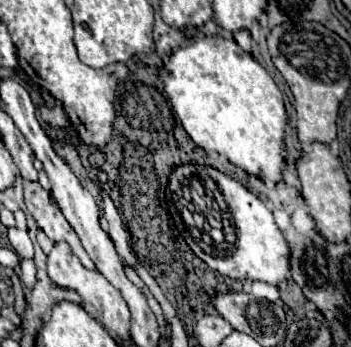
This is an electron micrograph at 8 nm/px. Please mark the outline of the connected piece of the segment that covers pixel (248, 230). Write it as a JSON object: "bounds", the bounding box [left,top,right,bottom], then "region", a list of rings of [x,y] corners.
{"bounds":[169,163,289,285],"region":[[[197,163],[177,165],[177,167],[173,167],[173,171],[169,175],[169,185],[175,185],[175,181],[183,181],[183,177],[191,177],[191,175],[199,175],[199,173],[211,177],[219,185],[219,191],[223,193],[223,197],[231,209],[231,219],[235,225],[237,239],[233,243],[231,253],[209,253],[209,251],[201,249],[197,255],[211,269],[219,271],[221,275],[233,277],[233,279],[253,279],[253,281],[265,281],[271,285],[279,285],[279,281],[285,281],[287,271],[289,271],[289,267],[287,267],[289,245],[273,221],[273,213],[245,185],[241,185],[237,179],[233,179],[233,177],[221,173],[219,169],[213,169],[213,167],[201,167]]]}

